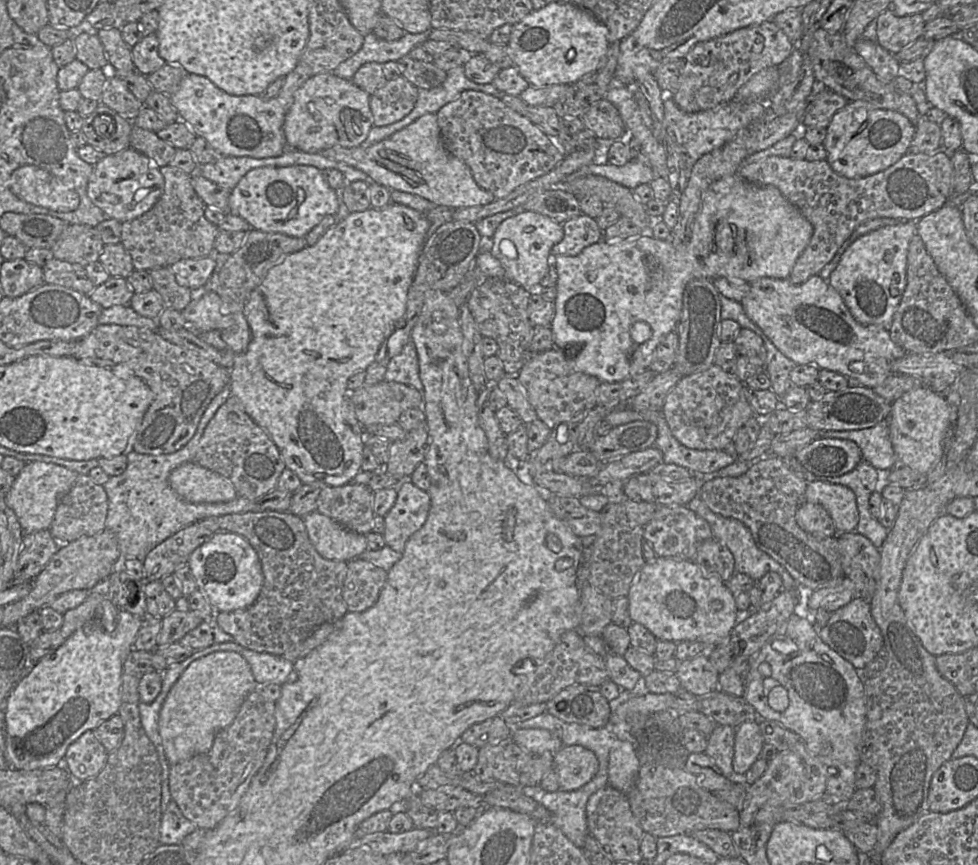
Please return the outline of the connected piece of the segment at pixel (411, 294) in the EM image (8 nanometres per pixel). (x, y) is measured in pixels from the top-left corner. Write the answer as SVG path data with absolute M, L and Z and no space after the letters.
M451 220L442 224L431 237L426 239L418 259L414 280L408 290L406 313L396 323L389 338L382 343L375 361L367 367L363 386L375 385L383 381L390 359L399 354L404 345L412 340L411 332L421 314L426 292L440 290L451 293L474 268L475 258L480 252L481 238L474 223Z

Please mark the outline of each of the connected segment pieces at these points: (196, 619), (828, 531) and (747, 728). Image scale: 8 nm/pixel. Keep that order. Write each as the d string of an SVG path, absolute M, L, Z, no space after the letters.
M175 608L175 610L161 619L157 647L179 642L184 635L195 629L202 621L201 613L197 611L191 609L180 611Z
M803 502L796 512L796 522L815 537L833 537L839 533L828 511L820 504Z
M758 720L745 721L735 728L732 766L738 777L743 777L759 758L764 746Z

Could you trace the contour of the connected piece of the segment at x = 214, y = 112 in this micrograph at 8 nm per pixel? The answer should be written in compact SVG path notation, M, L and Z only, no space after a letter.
M304 63L285 76L279 93L269 100L258 95L233 96L218 88L210 79L196 74L187 74L174 93L168 95L179 118L195 133L203 137L223 156L252 158L277 157L289 150L283 124L286 113L294 100L294 93L311 78L312 70Z

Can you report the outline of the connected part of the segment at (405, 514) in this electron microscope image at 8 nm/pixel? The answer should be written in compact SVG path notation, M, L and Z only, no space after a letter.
M410 479L398 486L398 495L391 510L384 516L386 545L403 553L409 538L426 522L430 509L428 491L418 488Z

